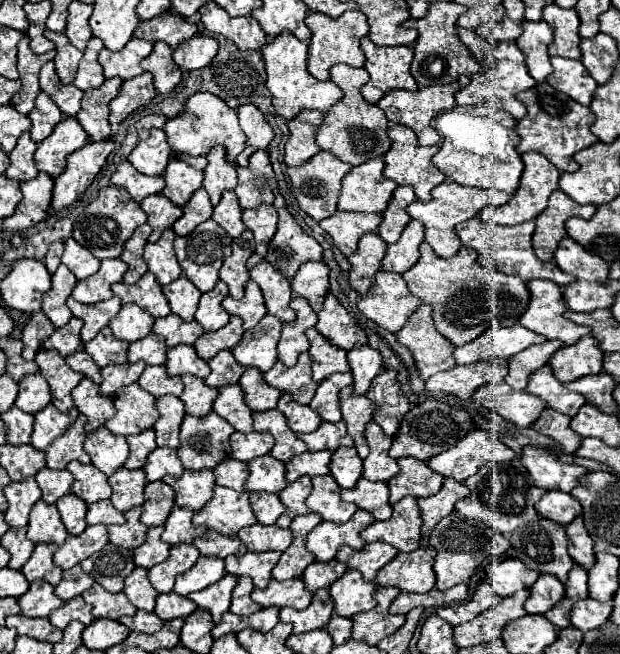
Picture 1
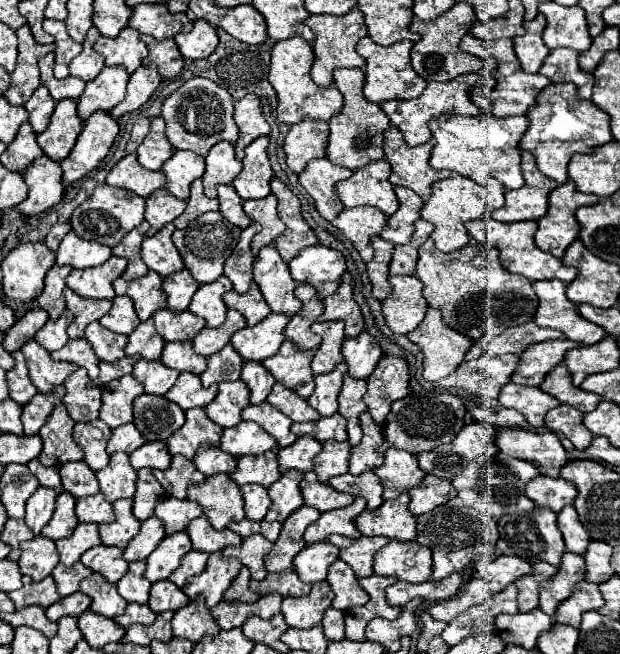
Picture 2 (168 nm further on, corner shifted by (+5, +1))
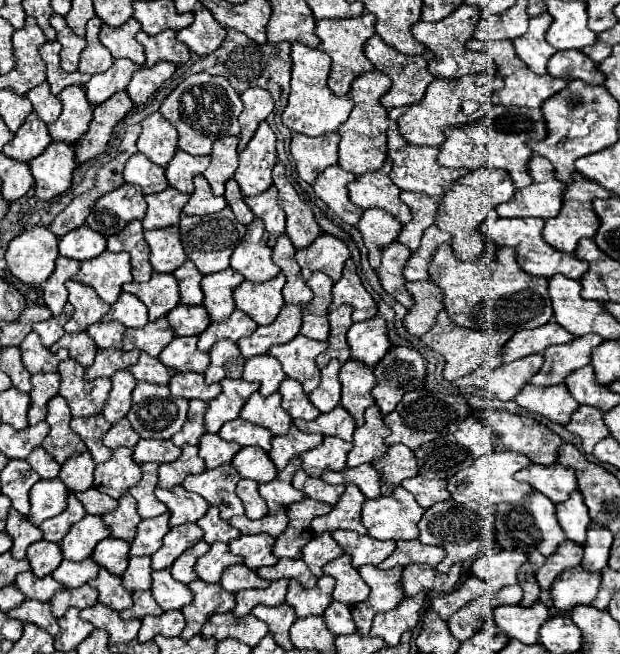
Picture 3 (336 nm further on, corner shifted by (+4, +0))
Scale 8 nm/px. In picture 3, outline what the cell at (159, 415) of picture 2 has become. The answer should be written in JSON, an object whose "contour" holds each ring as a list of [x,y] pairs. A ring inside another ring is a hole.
{"contour":[[[139,381],[127,419],[145,439],[171,439],[187,419],[187,401],[173,397],[167,385]]]}

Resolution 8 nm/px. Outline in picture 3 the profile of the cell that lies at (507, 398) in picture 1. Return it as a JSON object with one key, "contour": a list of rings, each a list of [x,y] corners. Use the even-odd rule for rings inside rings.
{"contour":[[[525,385],[521,393],[515,397],[517,405],[523,409],[543,415],[553,423],[567,425],[573,409],[579,407],[579,403],[569,395],[565,385],[553,385],[553,387],[535,387],[535,385]]]}

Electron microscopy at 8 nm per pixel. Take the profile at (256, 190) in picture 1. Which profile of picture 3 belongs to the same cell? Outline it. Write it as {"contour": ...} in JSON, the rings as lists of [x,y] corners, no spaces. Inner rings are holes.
{"contour":[[[263,121],[253,135],[253,139],[247,143],[247,147],[239,155],[239,167],[235,171],[235,181],[241,187],[241,193],[245,197],[255,197],[257,193],[265,193],[271,181],[271,171],[275,167],[277,155],[275,155],[275,133]]]}

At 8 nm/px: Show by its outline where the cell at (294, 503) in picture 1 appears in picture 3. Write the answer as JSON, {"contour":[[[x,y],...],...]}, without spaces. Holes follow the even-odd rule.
{"contour":[[[293,459],[283,471],[277,473],[273,481],[259,485],[259,493],[267,501],[269,513],[279,513],[281,509],[287,509],[289,505],[305,499],[305,495],[293,489],[291,485],[291,477],[299,469],[301,469],[301,459]]]}

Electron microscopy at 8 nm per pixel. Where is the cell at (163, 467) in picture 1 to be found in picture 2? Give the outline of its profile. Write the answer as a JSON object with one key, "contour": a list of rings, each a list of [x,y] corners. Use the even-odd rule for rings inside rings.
{"contour":[[[156,440],[156,442],[146,442],[146,444],[140,446],[138,450],[134,450],[134,452],[130,454],[130,464],[132,464],[136,470],[140,470],[140,468],[144,468],[144,466],[162,470],[162,468],[168,468],[170,458],[172,458],[172,456],[170,456],[170,452],[168,452],[166,442]]]}

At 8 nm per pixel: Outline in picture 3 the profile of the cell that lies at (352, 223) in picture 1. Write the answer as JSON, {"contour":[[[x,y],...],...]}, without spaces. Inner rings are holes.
{"contour":[[[367,209],[355,227],[363,235],[365,247],[369,251],[371,267],[377,269],[381,263],[381,249],[395,241],[395,237],[399,235],[401,223],[393,215],[389,215],[387,211]]]}

